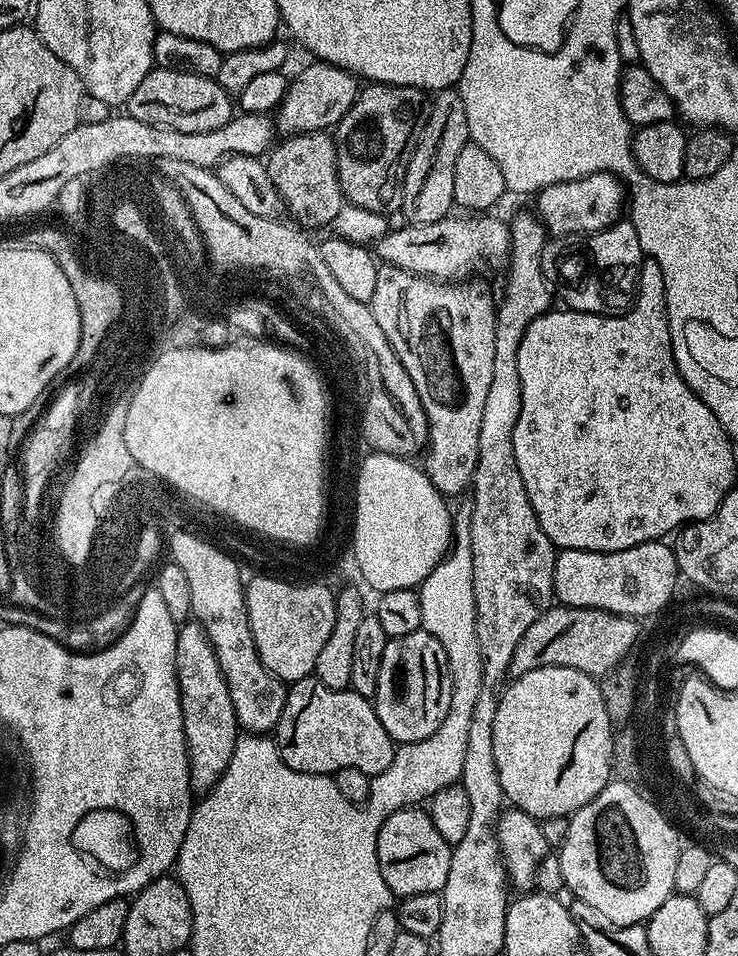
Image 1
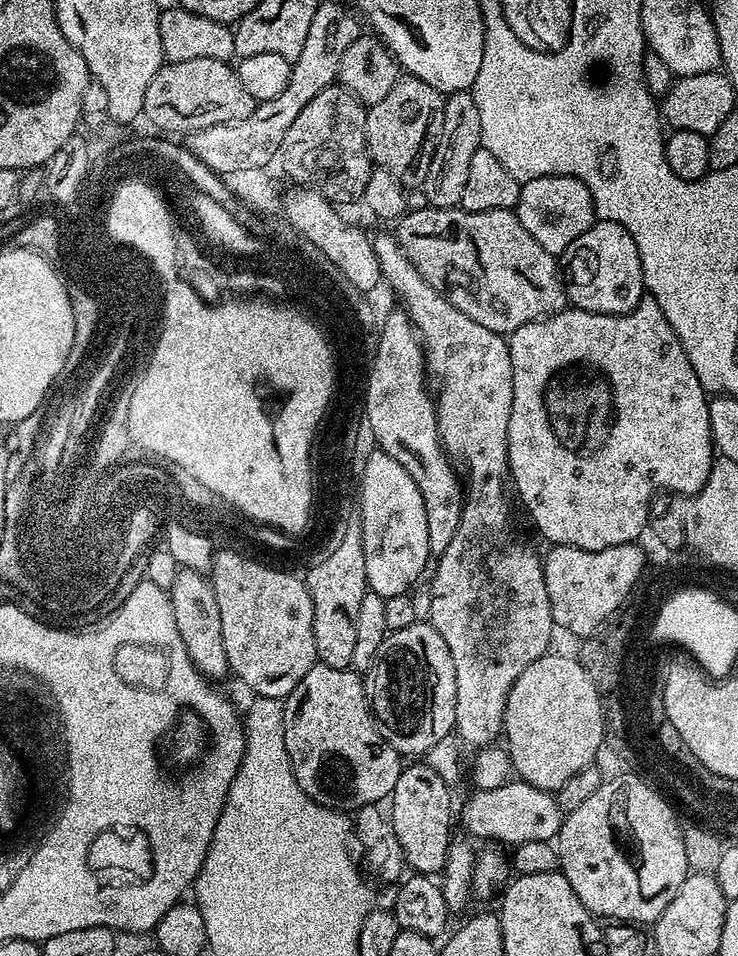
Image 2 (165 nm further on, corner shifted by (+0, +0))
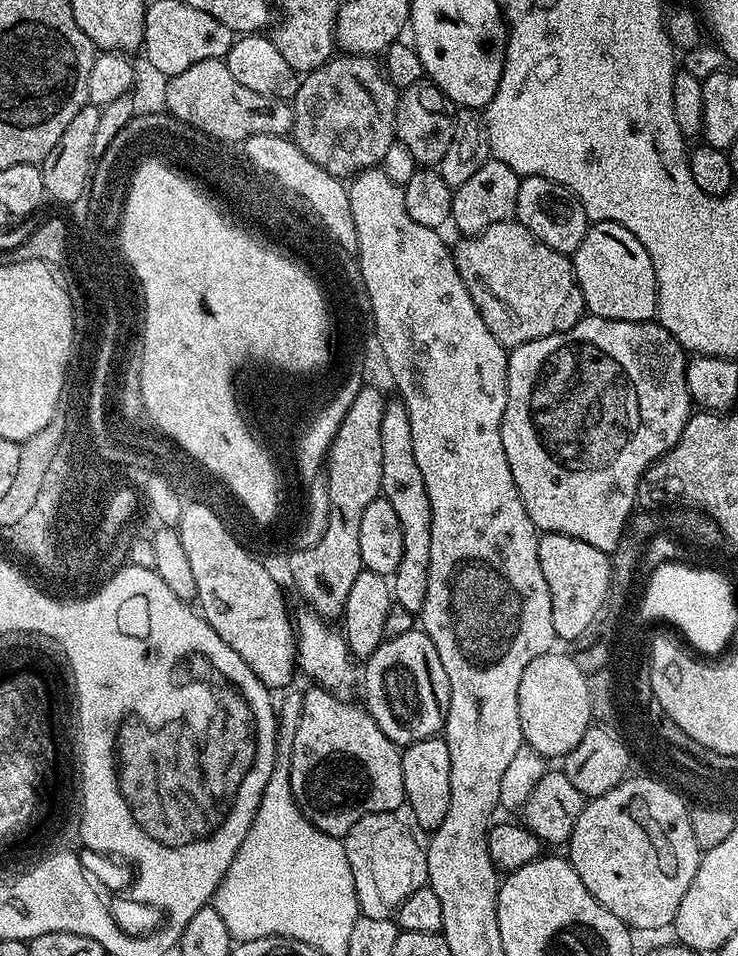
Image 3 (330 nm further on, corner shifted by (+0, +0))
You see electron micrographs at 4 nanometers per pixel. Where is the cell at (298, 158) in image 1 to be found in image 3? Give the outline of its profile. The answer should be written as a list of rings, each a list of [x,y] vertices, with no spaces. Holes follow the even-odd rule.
[[[333,55],[331,60],[318,66],[301,79],[292,106],[291,139],[296,141],[298,150],[318,162],[322,170],[341,178],[351,178],[365,168],[383,165],[386,150],[396,140],[396,102],[398,89],[391,84],[384,69],[373,57]]]

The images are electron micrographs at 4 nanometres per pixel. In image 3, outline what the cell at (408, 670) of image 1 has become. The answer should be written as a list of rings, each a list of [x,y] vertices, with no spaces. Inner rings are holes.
[[[422,630],[385,638],[362,668],[362,684],[369,714],[382,734],[397,746],[437,735],[443,729],[450,702],[450,682],[434,642]]]

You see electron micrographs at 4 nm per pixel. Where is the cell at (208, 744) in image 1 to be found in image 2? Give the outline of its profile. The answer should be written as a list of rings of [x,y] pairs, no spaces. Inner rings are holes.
[[[180,568],[174,578],[174,586],[166,591],[174,610],[174,626],[178,626],[178,635],[182,637],[182,646],[186,646],[190,662],[194,662],[205,680],[220,682],[216,680],[228,676],[230,671],[222,642],[221,613],[218,611],[218,600],[211,579],[205,573]]]

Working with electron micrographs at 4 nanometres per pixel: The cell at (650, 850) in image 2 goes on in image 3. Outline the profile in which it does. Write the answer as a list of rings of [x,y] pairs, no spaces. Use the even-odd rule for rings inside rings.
[[[634,776],[624,779],[614,786],[614,790],[593,796],[585,803],[566,845],[566,859],[574,866],[578,878],[582,878],[582,886],[586,886],[586,890],[590,890],[610,914],[627,924],[629,929],[645,928],[652,932],[655,928],[667,929],[678,914],[682,894],[686,894],[690,882],[694,882],[702,849],[698,842],[694,842],[694,830],[690,830],[690,804],[679,796],[681,793],[663,779]]]

